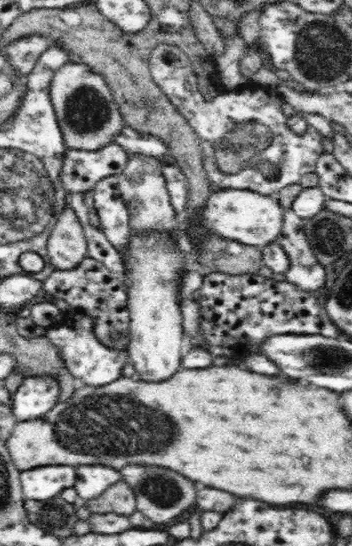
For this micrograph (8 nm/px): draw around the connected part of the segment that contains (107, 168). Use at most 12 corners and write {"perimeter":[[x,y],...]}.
{"perimeter":[[115,142],[67,148],[58,180],[67,195],[123,172],[131,155]]}

